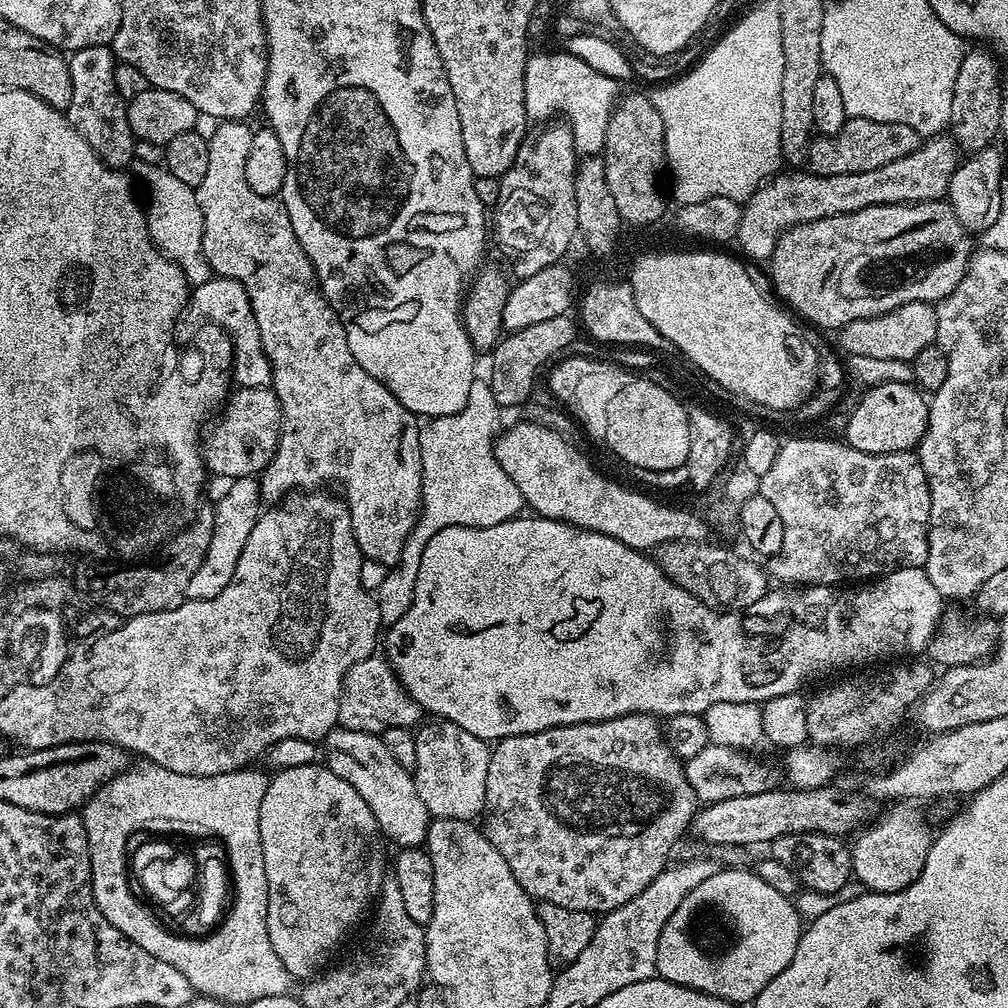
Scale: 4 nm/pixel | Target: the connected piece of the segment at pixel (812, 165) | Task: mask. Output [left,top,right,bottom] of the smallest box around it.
[807,116,922,176]

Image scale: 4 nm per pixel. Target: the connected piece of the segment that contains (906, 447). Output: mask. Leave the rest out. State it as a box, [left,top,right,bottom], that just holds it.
[846,382,928,452]

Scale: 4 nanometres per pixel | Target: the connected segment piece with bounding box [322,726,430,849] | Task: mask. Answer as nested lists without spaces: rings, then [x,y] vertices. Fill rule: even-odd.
[[[335,727],[322,740],[322,752],[328,755],[326,766],[338,778],[348,780],[358,794],[370,806],[376,819],[376,827],[400,844],[401,849],[419,848],[428,839],[430,813],[418,798],[418,790],[413,773],[407,768],[398,766],[390,754],[386,754],[386,746],[382,746],[379,735],[370,732],[351,732],[348,728]]]

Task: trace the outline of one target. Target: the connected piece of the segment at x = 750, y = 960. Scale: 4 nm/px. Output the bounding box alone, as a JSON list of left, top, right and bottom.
[656,868,802,1006]

